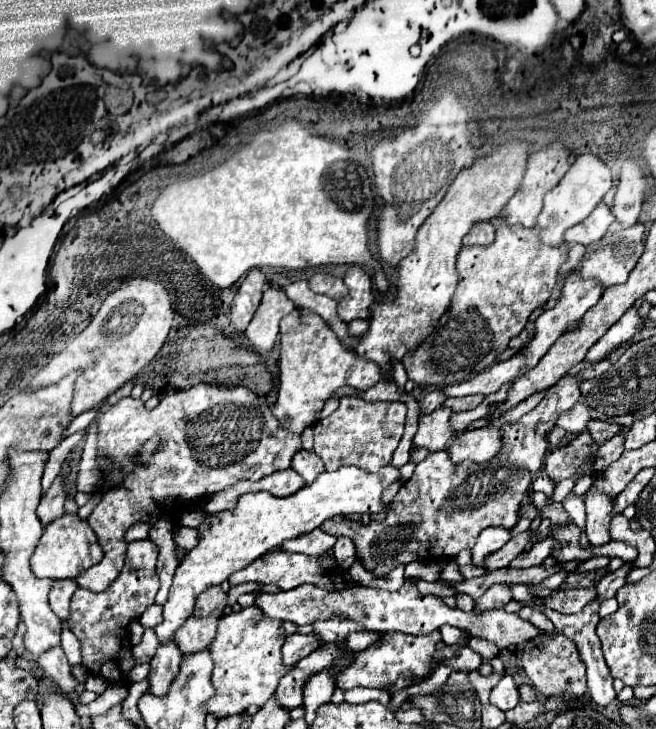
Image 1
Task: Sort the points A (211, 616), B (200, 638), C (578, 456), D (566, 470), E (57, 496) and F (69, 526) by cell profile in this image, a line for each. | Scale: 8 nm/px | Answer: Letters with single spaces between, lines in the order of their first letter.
A B
C D
E
F

